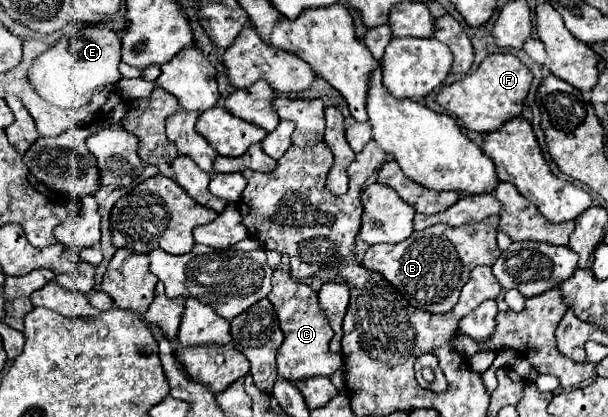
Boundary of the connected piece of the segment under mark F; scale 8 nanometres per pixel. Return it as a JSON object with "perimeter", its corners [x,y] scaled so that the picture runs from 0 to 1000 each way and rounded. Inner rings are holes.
{"perimeter":[[[808,129],[801,134],[788,163],[765,182],[762,192],[755,197],[745,197],[742,206],[729,206],[725,221],[719,225],[719,245],[752,288],[762,293],[762,302],[768,312],[778,312],[778,317],[788,317],[788,321],[804,321],[804,317],[814,317],[821,312],[834,288],[840,283],[850,283],[857,269],[860,269],[860,240],[867,235],[870,225],[870,211],[873,211],[873,197],[877,197],[877,173],[847,134],[847,129]]]}

